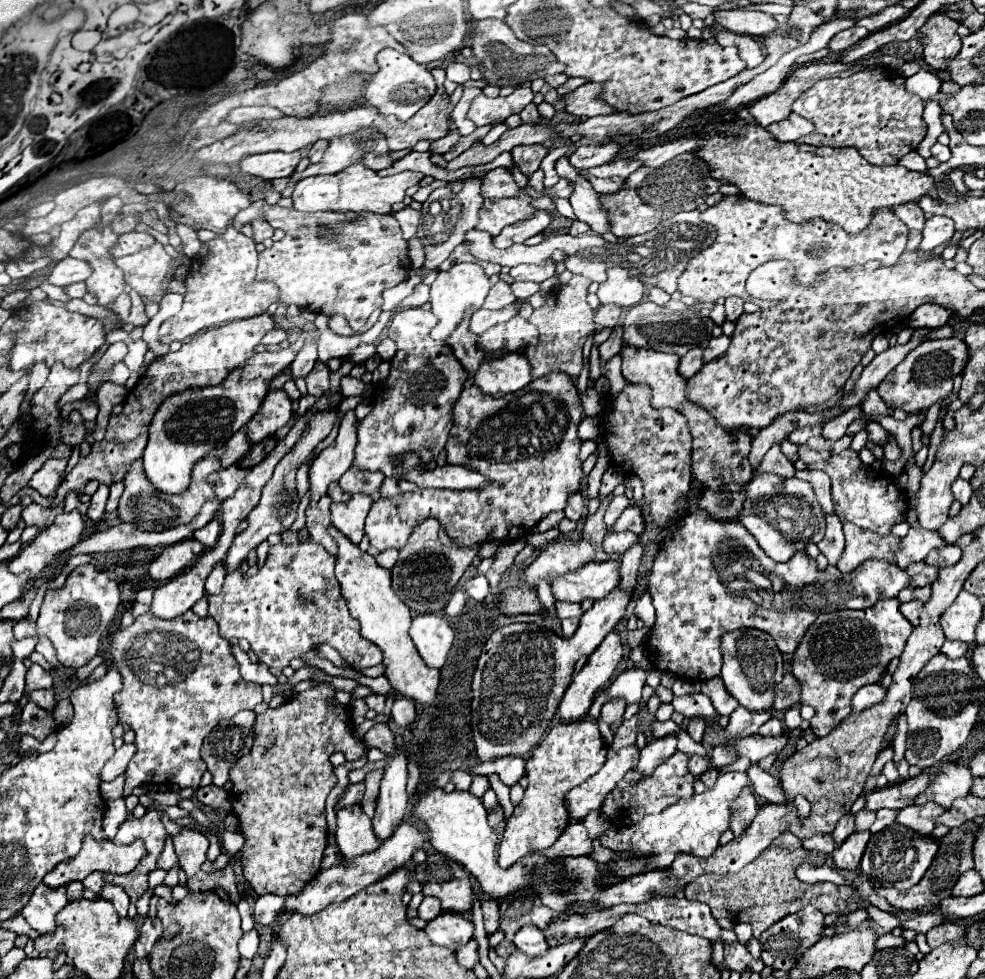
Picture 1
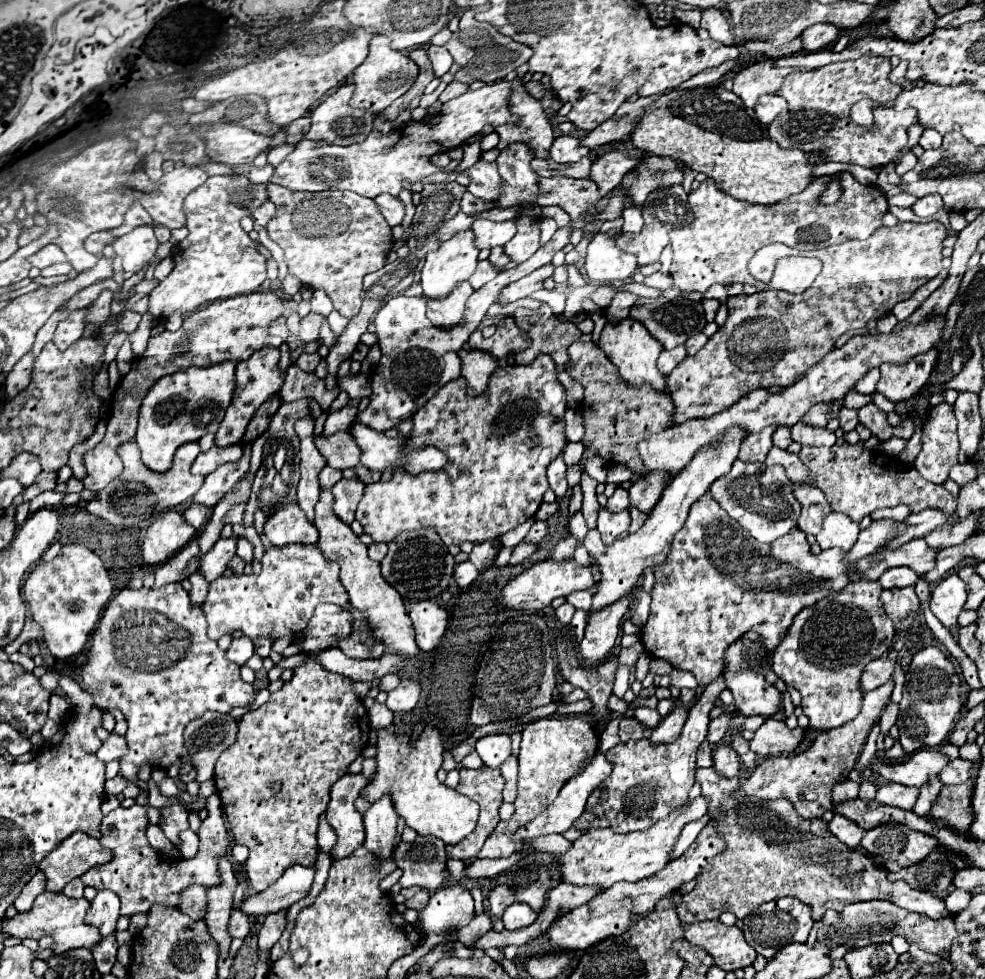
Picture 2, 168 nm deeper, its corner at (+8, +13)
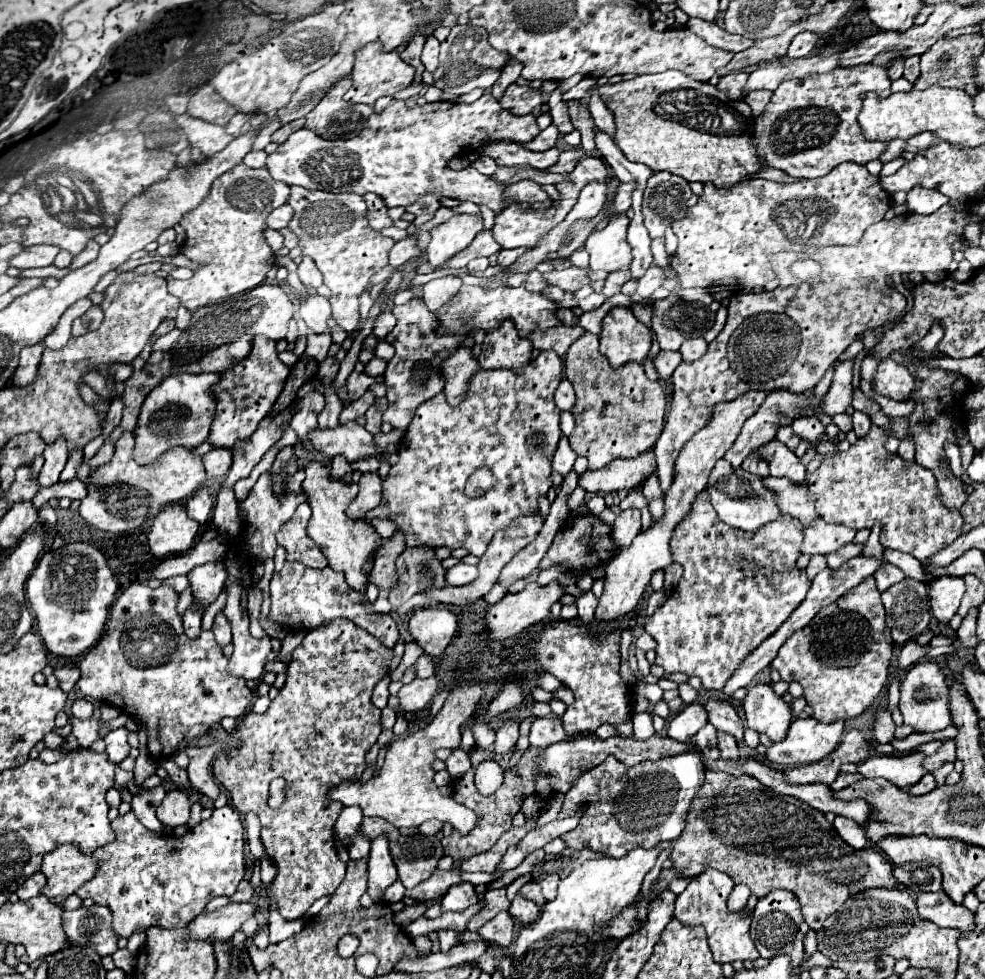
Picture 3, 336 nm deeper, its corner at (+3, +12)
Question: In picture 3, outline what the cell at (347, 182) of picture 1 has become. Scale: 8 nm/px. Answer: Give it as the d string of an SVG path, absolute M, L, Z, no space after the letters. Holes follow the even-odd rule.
M483 94L473 104L435 102L435 104L423 104L423 106L413 106L413 108L407 108L403 100L393 100L381 114L373 112L367 118L367 130L363 130L359 136L351 140L325 140L325 138L315 136L307 128L293 132L283 144L279 144L279 148L273 154L267 156L267 168L275 180L281 180L291 186L295 184L295 186L313 188L313 190L345 190L345 192L355 192L355 194L373 192L381 196L389 208L391 206L409 206L425 194L438 194L459 200L459 202L469 200L475 204L487 204L495 214L499 214L503 208L513 203L513 200L503 200L505 186L497 184L491 176L477 172L473 166L455 172L447 166L447 162L455 156L477 152L483 146L487 146L489 142L511 140L519 144L527 144L533 138L537 138L539 132L541 130L533 114L525 114L525 116L509 114L501 108L501 104L491 94Z

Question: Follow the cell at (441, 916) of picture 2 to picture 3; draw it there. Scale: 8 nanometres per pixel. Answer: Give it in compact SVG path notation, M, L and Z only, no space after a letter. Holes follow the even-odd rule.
M459 882L457 886L451 886L449 892L441 898L443 910L451 910L451 912L461 912L477 902L479 902L479 898L477 898L475 886L471 882Z

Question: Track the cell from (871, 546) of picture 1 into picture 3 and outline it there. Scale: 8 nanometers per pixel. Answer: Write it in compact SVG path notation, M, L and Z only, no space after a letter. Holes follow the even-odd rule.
M821 518L813 522L813 526L803 528L803 544L801 554L829 554L837 548L849 544L855 536L855 530L843 524L827 524Z

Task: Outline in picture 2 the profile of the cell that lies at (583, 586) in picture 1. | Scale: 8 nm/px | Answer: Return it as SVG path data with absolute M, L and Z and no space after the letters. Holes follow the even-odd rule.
M546 559L542 563L536 563L534 567L530 567L528 571L524 571L522 575L514 577L502 591L502 599L504 605L510 609L530 609L530 611L538 611L546 605L550 605L550 601L554 597L566 597L572 591L580 591L580 589L590 589L594 587L594 573L592 573L592 565L578 565L576 559L564 559L564 561L554 561L554 559Z

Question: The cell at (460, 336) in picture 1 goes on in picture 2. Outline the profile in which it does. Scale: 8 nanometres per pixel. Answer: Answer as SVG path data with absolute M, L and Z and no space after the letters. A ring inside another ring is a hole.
M468 281L454 287L454 291L442 301L428 301L428 319L436 327L456 327L464 317L468 297L474 293Z

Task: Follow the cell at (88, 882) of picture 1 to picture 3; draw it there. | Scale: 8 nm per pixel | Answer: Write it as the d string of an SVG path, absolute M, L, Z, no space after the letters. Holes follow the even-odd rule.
M231 806L215 808L211 818L191 828L183 838L175 838L171 834L165 838L157 832L147 830L135 818L137 816L133 812L127 812L125 816L117 816L111 822L111 828L115 830L115 840L99 850L99 858L97 858L99 870L89 882L85 882L75 892L79 898L91 898L95 900L95 904L111 908L113 930L117 936L129 938L133 932L143 932L149 926L183 928L205 910L211 898L233 896L233 892L237 890L239 882L245 876L245 856L243 856L245 828L241 824L239 812L235 812Z

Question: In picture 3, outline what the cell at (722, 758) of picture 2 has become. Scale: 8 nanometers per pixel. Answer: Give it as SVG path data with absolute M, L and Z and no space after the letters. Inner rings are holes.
M717 732L717 748L721 750L721 758L725 758L725 760L739 756L739 746L731 734Z

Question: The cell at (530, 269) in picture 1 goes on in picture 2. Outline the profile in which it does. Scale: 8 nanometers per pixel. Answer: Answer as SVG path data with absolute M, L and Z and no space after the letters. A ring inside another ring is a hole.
M516 217L516 227L518 233L504 245L504 253L518 265L530 259L540 247L540 227L538 221L530 217Z

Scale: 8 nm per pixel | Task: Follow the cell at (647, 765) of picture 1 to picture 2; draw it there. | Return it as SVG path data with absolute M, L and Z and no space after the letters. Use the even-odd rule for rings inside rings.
M676 705L670 715L666 715L660 725L656 729L652 729L650 733L650 743L652 745L662 745L662 743L672 743L678 739L682 727L684 727L684 721L688 717L688 711L682 707L682 705Z

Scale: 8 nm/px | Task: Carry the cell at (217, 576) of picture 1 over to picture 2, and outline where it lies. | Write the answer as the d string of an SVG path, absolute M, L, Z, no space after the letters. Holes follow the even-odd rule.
M194 573L190 577L190 583L192 583L192 589L190 589L190 599L194 605L202 605L206 595L208 595L208 581L204 579L202 573Z

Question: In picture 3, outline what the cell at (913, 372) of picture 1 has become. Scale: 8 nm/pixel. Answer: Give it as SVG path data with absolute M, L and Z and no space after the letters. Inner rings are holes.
M885 358L879 366L877 366L877 374L873 378L873 390L885 398L891 400L905 400L911 390L917 386L919 382L913 382L913 376L909 374L909 370L901 364L897 364L891 358Z

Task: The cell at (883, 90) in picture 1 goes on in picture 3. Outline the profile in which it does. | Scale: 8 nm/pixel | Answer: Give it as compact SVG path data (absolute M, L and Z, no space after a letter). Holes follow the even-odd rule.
M873 64L851 70L837 68L827 74L783 82L773 92L765 114L757 116L753 124L753 140L757 140L761 162L793 178L821 178L841 162L867 164L879 158L887 144L865 140L857 124L857 114L867 92L875 92L881 98L891 94L891 80L885 68Z

